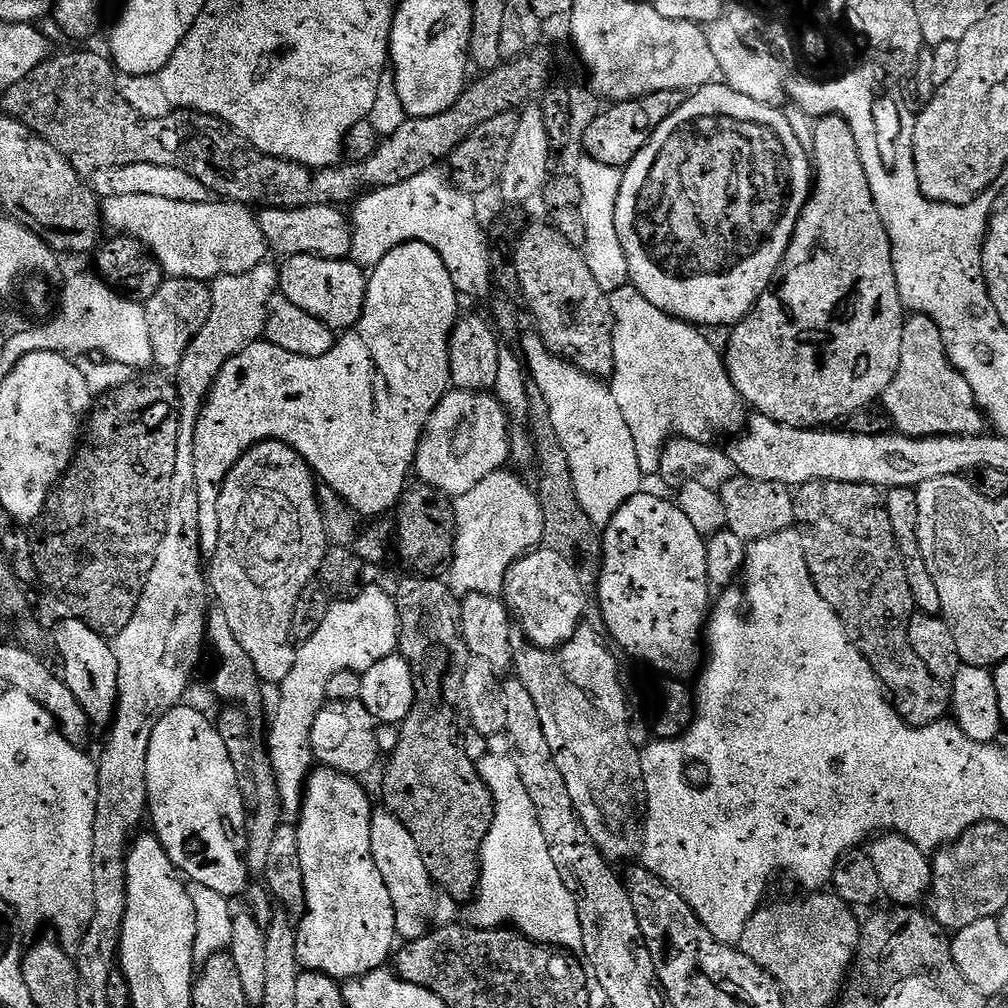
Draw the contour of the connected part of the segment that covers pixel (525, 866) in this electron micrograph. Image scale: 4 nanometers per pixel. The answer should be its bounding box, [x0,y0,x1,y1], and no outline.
[468,752,583,954]

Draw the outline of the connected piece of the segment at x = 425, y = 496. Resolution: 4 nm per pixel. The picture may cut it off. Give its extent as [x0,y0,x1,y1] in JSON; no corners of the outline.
[394,482,456,577]

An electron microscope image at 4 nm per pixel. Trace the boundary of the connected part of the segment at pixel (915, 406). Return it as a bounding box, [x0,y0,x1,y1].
[882,315,986,436]

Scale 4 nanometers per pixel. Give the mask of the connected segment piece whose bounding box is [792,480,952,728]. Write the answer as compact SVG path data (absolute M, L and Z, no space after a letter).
M815 480L799 485L792 497L794 524L800 533L802 550L810 578L822 598L838 614L848 639L856 645L870 662L874 674L884 685L896 713L916 728L937 724L949 715L952 706L952 690L947 683L930 674L922 659L908 642L908 624L914 615L910 584L906 578L904 560L896 545L894 530L890 526L890 514L884 509L881 489L872 484L854 482L830 482Z

